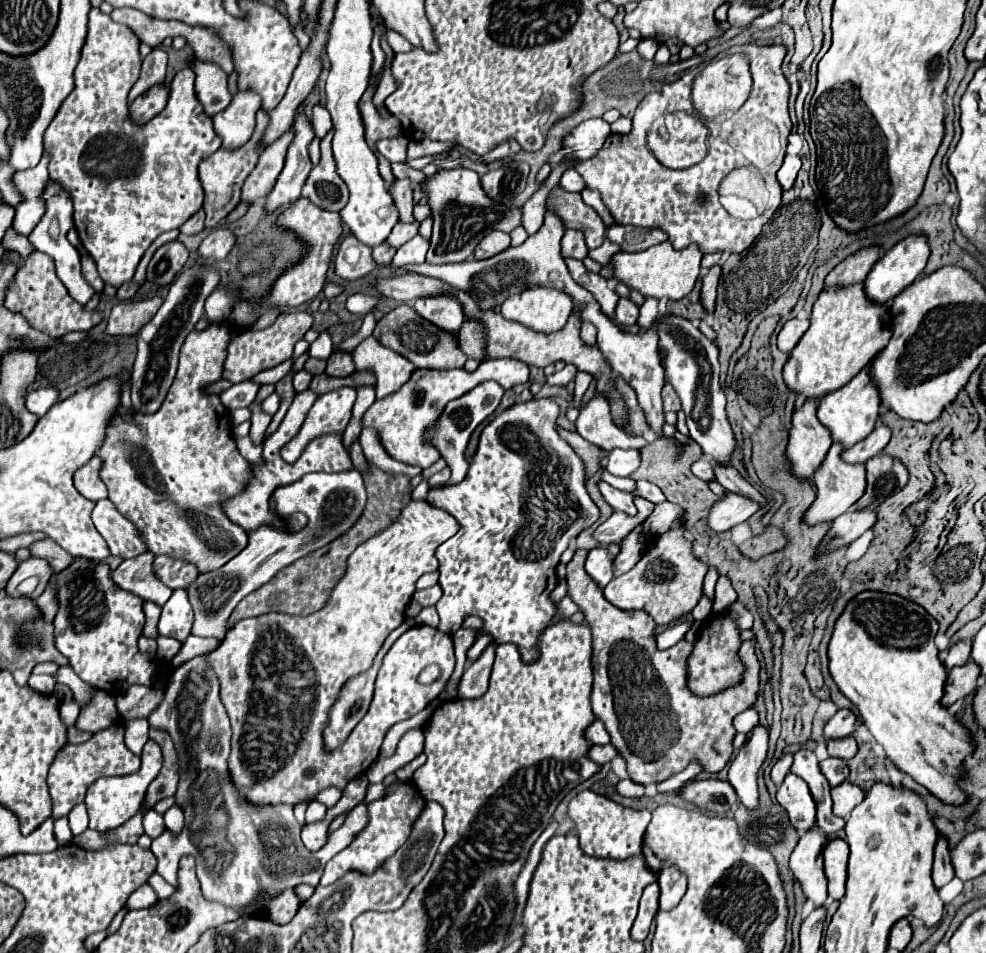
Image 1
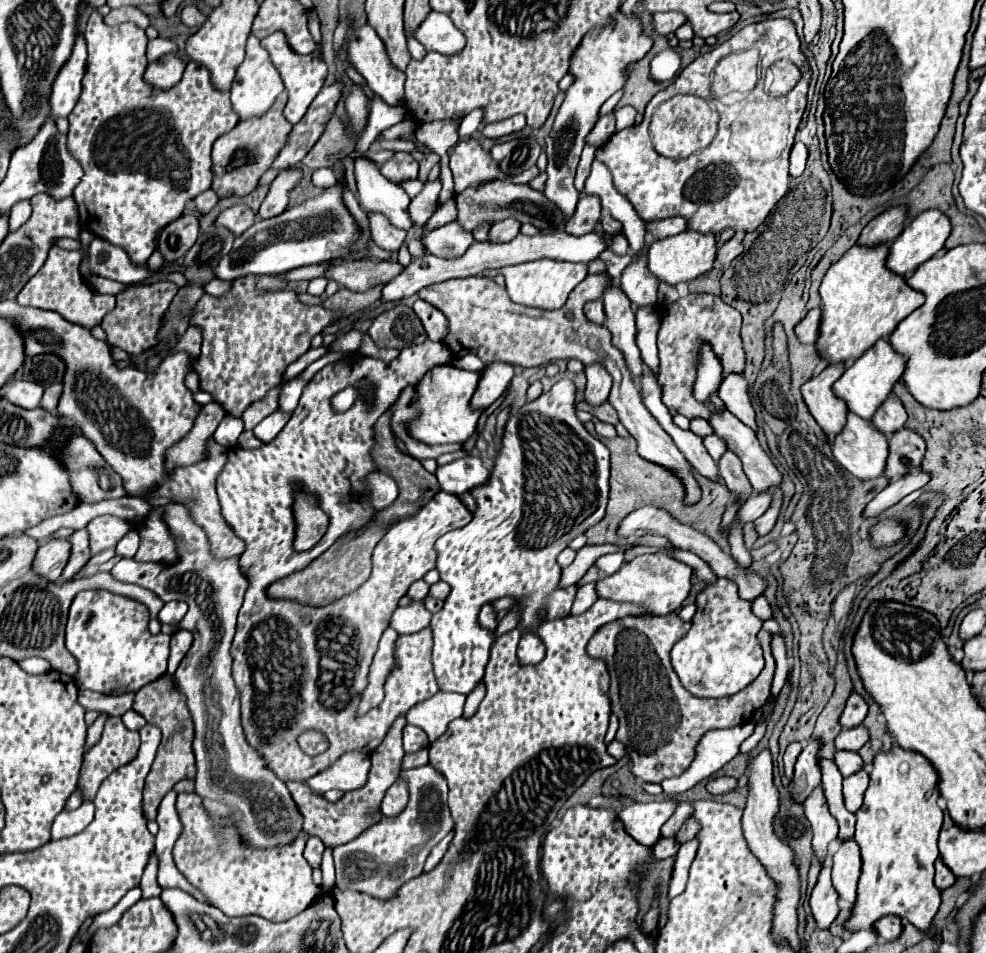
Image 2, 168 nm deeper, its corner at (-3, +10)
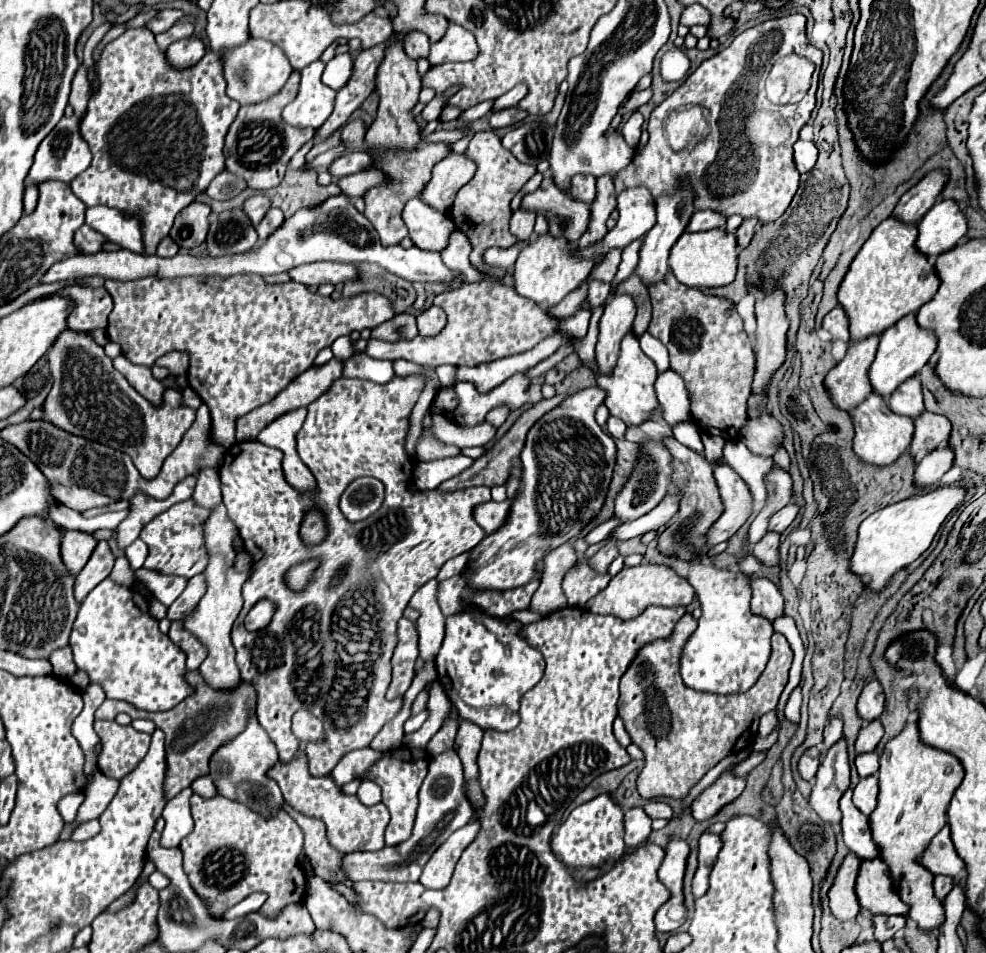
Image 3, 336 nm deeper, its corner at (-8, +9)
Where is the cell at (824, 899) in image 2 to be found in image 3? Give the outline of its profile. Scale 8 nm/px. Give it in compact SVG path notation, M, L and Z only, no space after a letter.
M849 853L843 861L843 865L837 871L835 883L829 889L829 907L831 913L839 921L855 919L859 915L859 901L855 895L855 881L857 881L857 867L861 865L861 859L855 853Z

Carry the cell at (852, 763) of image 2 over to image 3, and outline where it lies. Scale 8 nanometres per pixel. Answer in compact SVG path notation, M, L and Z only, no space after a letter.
M863 753L863 755L857 755L855 767L857 767L859 777L875 775L875 773L879 771L879 755L877 755L877 753Z

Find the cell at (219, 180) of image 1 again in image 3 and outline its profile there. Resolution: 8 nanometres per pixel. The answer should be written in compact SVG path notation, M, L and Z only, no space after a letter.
M293 71L281 93L275 93L273 97L269 97L269 101L263 101L263 105L243 105L225 137L227 169L233 175L243 177L253 189L275 187L281 177L285 177L291 157L303 147L303 143L307 143L315 135L315 129L297 129L293 125L285 125L281 117L283 107L297 95L299 79L299 73Z

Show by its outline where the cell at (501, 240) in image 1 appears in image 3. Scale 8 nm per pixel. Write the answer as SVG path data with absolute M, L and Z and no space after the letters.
M519 209L513 213L511 217L511 233L519 239L519 241L527 241L533 233L533 225L535 225L535 213L533 211L525 211Z

